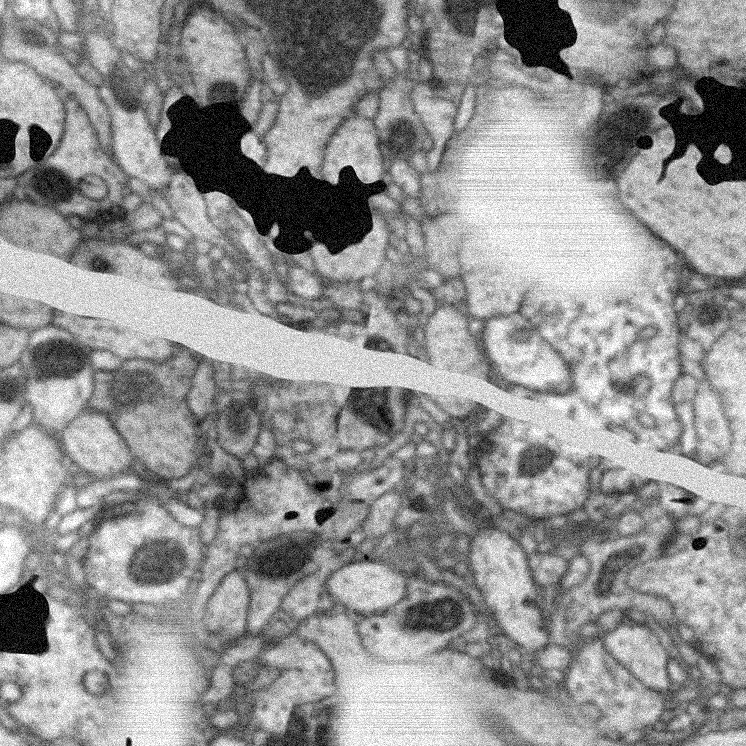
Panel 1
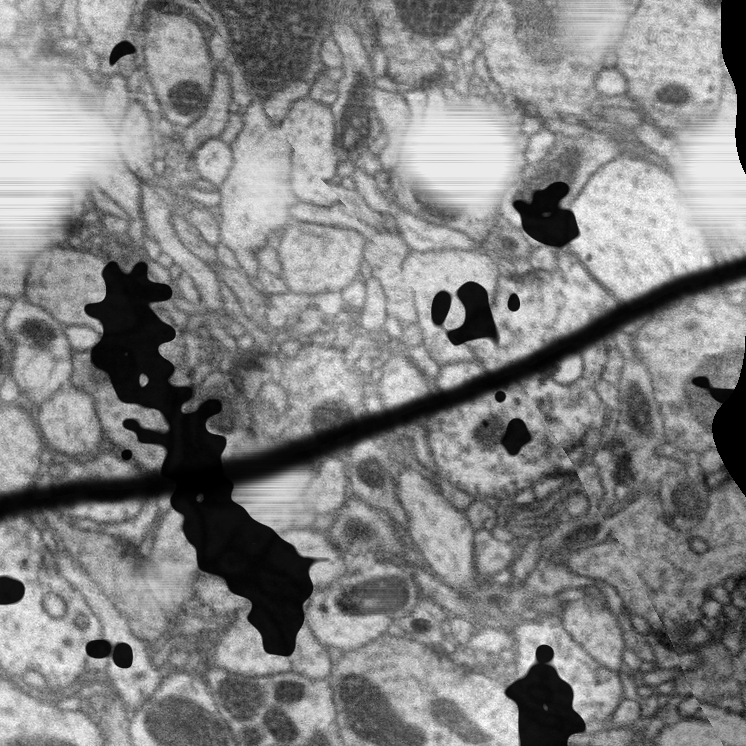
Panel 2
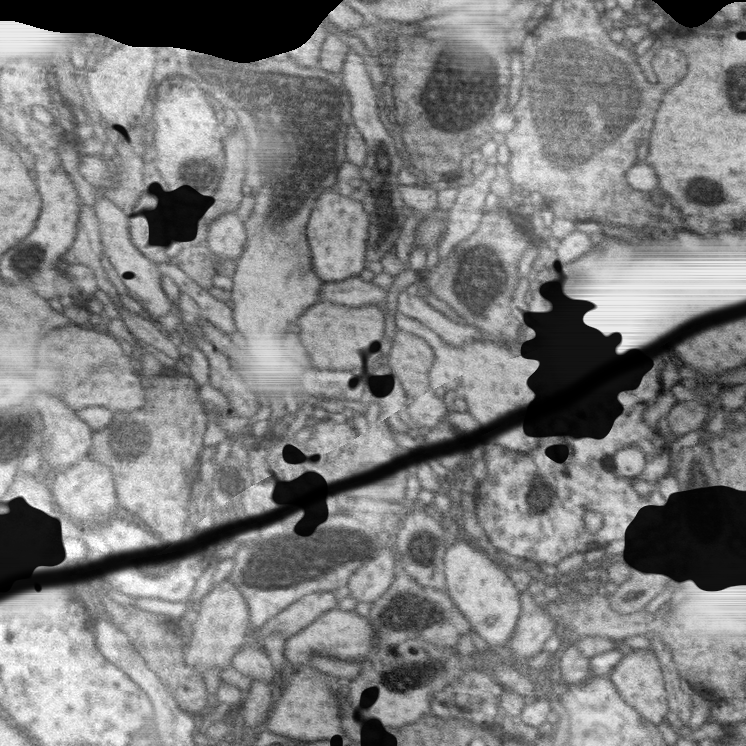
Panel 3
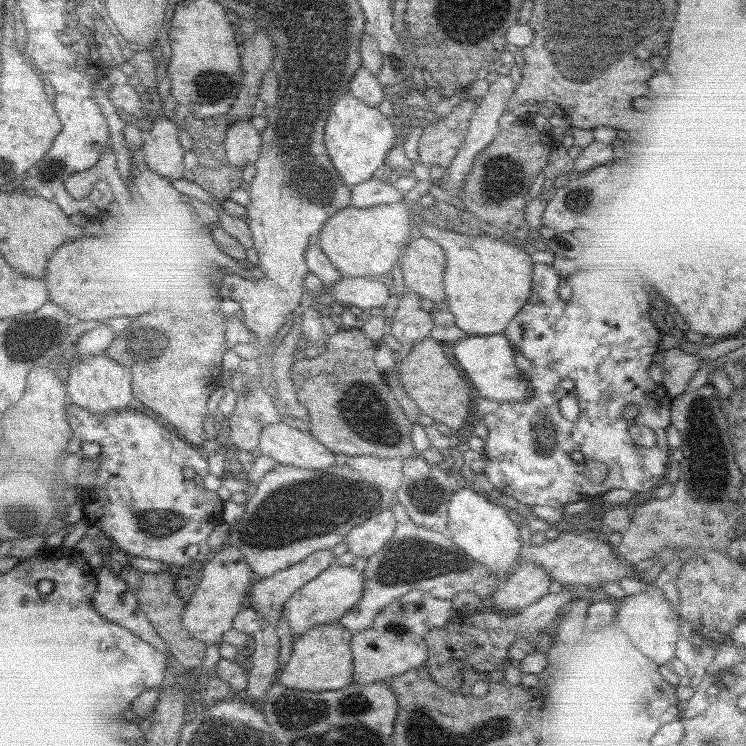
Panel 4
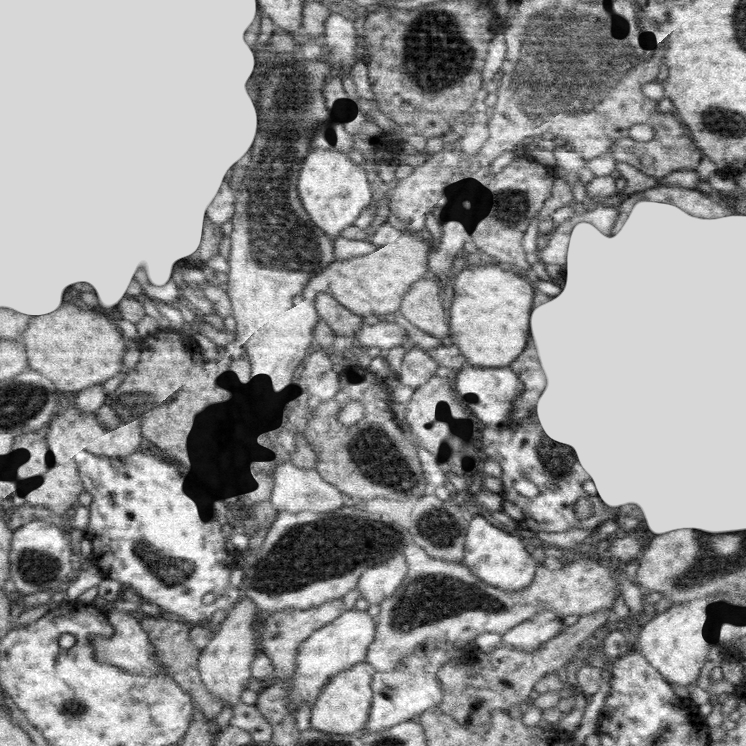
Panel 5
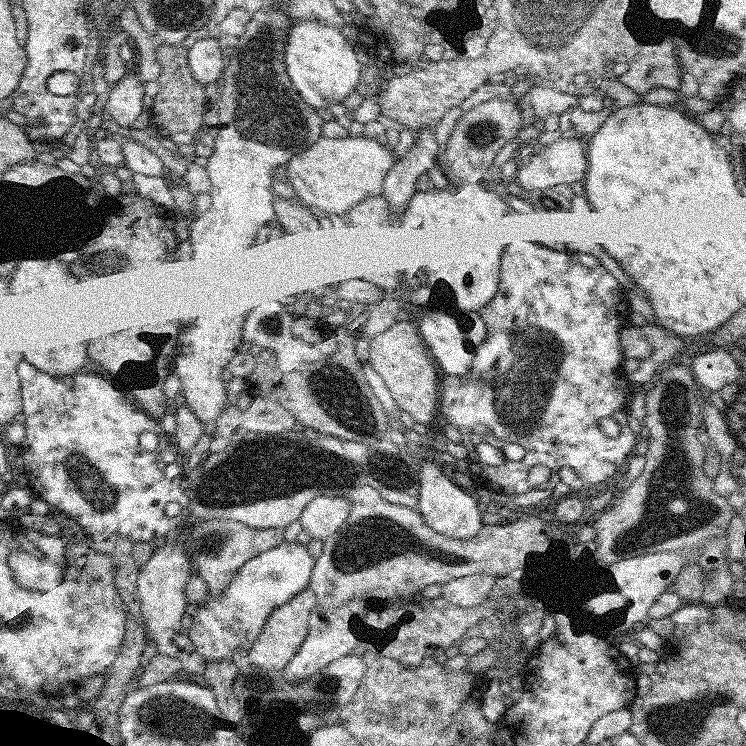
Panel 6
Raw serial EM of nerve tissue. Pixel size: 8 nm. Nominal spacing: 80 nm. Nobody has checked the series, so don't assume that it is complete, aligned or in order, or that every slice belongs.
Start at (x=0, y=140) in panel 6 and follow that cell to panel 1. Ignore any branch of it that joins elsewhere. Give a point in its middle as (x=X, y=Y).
(x=36, y=241)

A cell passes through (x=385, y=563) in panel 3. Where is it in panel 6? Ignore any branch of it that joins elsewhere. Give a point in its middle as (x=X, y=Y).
(x=324, y=516)

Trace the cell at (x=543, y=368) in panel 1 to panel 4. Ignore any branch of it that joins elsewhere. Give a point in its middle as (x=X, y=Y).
(x=490, y=361)

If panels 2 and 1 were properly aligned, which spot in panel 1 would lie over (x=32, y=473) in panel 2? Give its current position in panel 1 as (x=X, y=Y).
(x=55, y=483)

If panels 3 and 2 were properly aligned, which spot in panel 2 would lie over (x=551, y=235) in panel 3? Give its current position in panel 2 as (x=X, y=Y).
(x=523, y=138)

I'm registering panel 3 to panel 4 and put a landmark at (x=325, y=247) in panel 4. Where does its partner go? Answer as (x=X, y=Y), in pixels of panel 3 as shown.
(x=308, y=339)

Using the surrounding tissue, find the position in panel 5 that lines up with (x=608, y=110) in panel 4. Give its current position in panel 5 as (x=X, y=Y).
(x=606, y=140)

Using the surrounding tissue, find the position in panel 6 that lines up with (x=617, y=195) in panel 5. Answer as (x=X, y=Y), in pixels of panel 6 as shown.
(x=600, y=114)

